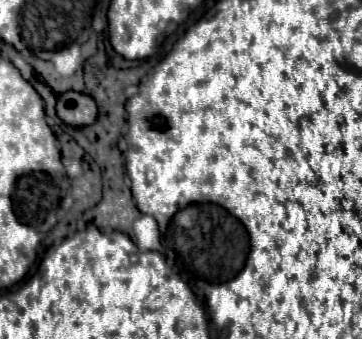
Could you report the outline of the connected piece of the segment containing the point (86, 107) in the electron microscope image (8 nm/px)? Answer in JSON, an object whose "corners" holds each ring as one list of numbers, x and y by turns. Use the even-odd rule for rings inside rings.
{"corners":[[67,91,57,97,57,115,67,125,91,125,97,119,97,105,93,97,79,93,79,91]]}

